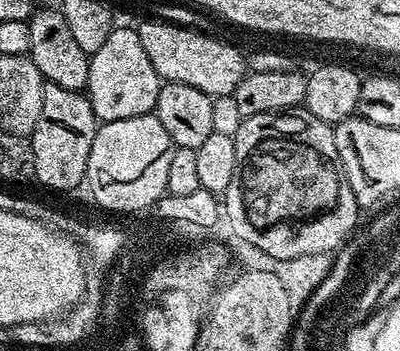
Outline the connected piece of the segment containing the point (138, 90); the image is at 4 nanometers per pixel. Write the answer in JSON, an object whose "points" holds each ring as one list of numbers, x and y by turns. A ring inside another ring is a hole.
{"points":[[115,27,108,35,104,47,100,47,100,51,96,51,90,57,85,92,90,98,90,106,99,122,153,114,162,87,163,82,159,78,156,67,152,67,144,46,140,44,137,28]]}

